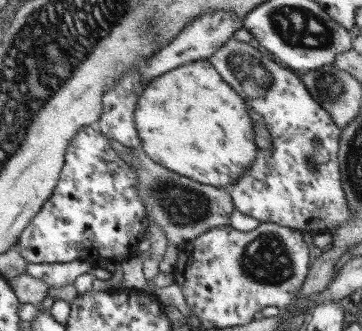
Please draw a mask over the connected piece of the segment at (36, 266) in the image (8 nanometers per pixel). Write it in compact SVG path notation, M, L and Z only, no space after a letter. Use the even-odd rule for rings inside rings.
M76 260L71 263L27 263L26 273L46 281L49 286L64 286L81 275L92 273L95 262Z

